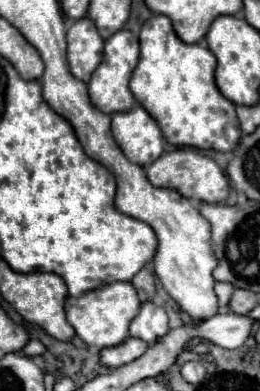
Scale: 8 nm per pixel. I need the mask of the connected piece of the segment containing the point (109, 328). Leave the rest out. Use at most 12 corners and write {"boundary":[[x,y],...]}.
{"boundary":[[132,283],[66,299],[76,335],[98,349],[128,337],[140,313]]}

